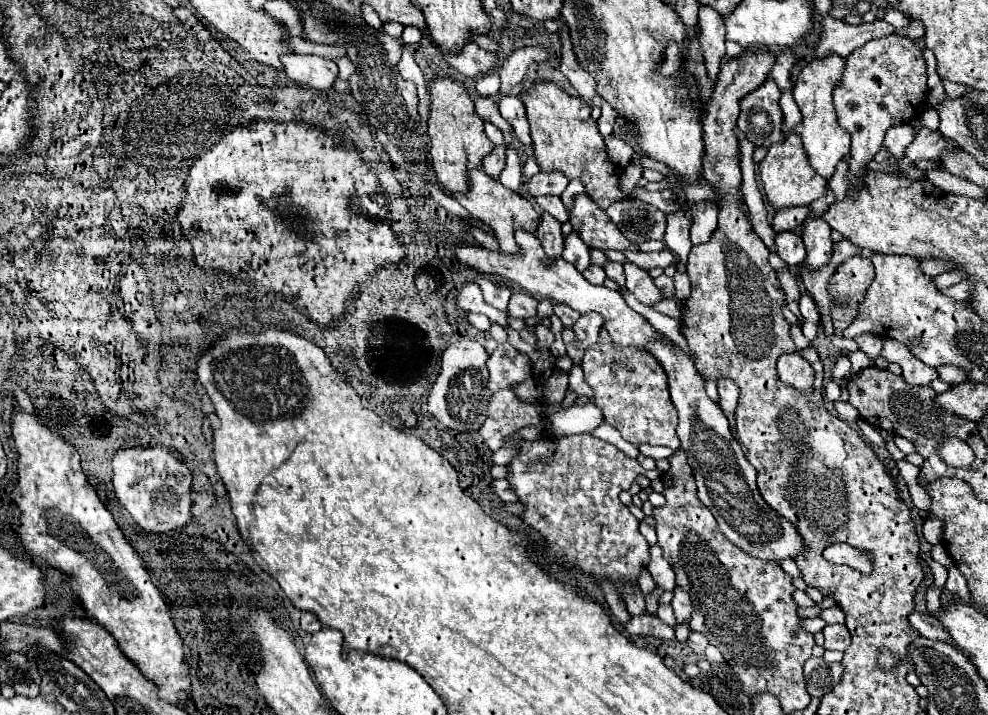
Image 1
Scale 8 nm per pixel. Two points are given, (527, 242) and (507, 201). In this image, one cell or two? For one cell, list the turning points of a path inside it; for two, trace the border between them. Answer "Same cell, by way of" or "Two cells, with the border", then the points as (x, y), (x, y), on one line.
Two cells, with the border (500, 249), (502, 252), (507, 253), (517, 253), (519, 251), (519, 244), (515, 239), (515, 231), (517, 229), (522, 229), (536, 235)

